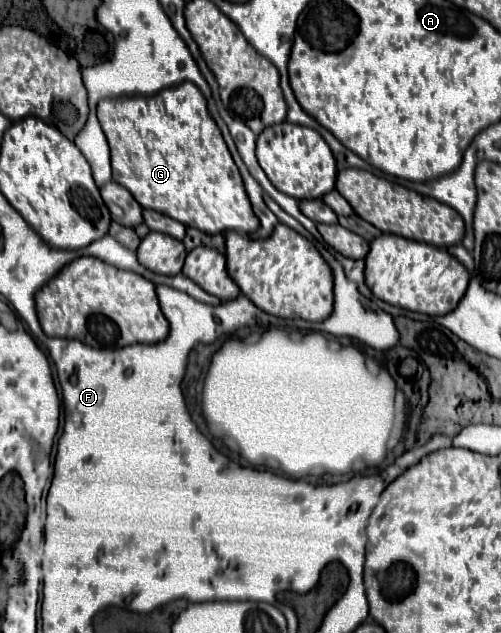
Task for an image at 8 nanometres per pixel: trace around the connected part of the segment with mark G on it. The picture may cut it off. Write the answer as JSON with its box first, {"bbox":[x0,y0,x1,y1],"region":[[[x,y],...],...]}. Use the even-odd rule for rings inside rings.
{"bbox":[98,81,260,233],"region":[[[186,81],[152,97],[104,99],[98,103],[98,119],[114,161],[112,179],[124,185],[144,209],[154,209],[184,223],[186,227],[196,227],[204,233],[222,233],[230,229],[238,233],[252,233],[260,227],[260,221],[244,189],[240,171],[216,121],[208,113],[202,91],[194,83]]]}

